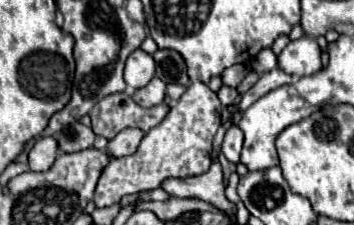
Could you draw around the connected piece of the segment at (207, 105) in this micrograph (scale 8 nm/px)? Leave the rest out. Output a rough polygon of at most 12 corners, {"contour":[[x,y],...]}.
{"contour":[[191,83],[135,155],[113,159],[95,207],[211,167],[221,101]]}

